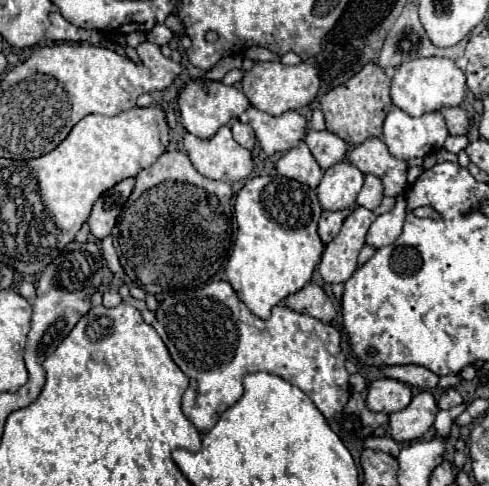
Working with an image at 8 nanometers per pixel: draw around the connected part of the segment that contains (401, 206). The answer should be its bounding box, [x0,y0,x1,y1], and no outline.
[367,193,407,249]

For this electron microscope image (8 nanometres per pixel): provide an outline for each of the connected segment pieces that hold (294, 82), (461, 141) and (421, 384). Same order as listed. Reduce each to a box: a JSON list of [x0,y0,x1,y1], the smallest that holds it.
[[241,61,319,115],[443,135,469,153],[383,365,439,389]]

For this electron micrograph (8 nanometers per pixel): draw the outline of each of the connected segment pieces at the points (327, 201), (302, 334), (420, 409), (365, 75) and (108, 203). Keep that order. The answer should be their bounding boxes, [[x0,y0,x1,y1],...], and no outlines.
[[317,161,365,211],[155,281,351,433],[389,391,437,443],[319,63,393,147],[89,179,135,241]]

